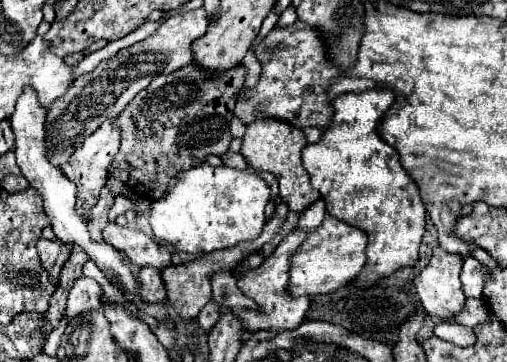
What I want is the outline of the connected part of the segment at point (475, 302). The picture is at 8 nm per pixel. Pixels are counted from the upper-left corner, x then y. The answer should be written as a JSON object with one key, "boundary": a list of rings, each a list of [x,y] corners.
{"boundary":[[[466,299],[464,309],[454,315],[454,321],[460,325],[474,327],[474,325],[482,323],[486,317],[488,317],[488,311],[486,311],[484,299]]]}

